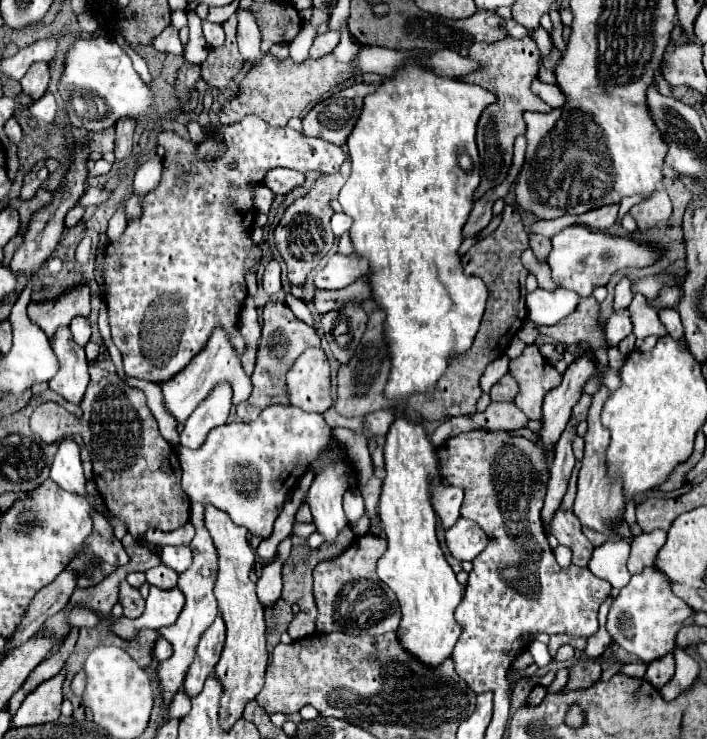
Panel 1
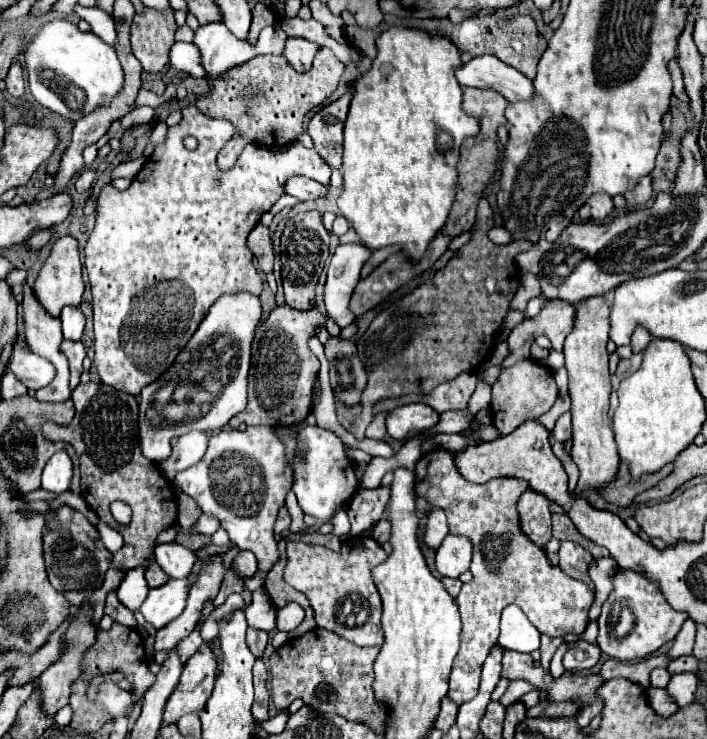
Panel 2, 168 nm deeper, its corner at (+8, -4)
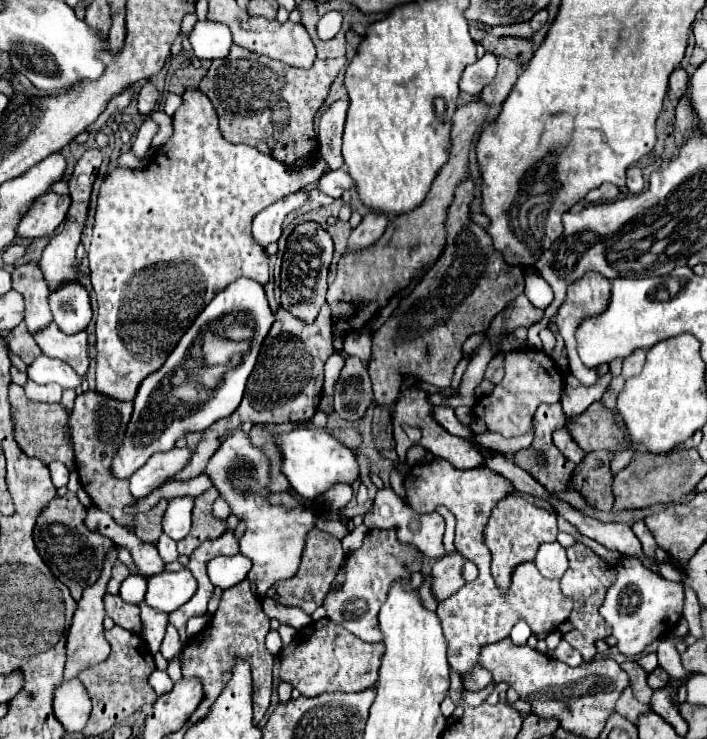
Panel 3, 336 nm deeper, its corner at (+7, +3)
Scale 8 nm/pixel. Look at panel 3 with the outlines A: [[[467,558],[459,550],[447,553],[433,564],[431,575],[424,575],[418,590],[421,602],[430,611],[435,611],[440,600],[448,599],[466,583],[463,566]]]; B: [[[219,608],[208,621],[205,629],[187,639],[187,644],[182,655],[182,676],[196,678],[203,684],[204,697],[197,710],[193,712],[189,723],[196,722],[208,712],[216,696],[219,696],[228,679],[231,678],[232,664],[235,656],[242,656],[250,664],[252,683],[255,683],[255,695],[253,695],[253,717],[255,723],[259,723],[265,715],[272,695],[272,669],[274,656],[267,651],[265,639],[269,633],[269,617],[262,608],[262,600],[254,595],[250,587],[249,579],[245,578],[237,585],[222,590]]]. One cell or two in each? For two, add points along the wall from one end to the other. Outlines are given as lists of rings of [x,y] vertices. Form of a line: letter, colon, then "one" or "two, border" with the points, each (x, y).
A: two, border (431, 575), (431, 591), (438, 602)
B: one

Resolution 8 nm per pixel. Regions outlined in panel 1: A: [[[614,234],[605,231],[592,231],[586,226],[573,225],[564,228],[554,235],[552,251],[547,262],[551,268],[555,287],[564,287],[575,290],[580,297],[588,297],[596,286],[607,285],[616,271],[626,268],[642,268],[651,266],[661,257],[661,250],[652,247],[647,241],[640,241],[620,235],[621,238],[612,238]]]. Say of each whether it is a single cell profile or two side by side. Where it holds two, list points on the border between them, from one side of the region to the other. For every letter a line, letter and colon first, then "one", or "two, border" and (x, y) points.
A: one

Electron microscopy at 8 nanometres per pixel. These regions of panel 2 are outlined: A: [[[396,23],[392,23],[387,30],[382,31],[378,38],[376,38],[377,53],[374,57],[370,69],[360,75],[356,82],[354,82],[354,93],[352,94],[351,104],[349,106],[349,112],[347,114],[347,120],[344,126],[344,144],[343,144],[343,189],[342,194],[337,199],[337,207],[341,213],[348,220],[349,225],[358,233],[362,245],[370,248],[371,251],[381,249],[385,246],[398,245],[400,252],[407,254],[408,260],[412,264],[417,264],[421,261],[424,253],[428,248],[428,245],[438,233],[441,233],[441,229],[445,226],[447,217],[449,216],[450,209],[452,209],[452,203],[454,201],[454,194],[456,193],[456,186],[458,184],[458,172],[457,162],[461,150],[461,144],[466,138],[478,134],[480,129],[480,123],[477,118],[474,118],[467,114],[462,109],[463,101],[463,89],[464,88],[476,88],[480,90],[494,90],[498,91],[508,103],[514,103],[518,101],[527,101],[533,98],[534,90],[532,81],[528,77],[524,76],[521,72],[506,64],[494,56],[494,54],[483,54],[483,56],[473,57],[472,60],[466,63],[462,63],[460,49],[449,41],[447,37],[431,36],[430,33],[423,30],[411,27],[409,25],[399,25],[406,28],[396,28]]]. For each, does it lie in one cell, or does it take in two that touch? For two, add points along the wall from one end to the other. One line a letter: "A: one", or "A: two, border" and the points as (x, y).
A: two, border (463, 64), (454, 72), (455, 78), (462, 89)

